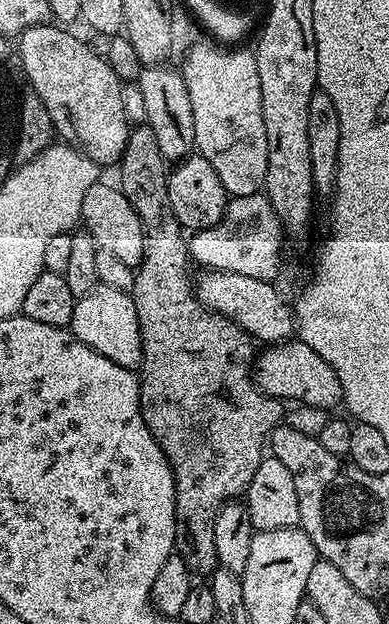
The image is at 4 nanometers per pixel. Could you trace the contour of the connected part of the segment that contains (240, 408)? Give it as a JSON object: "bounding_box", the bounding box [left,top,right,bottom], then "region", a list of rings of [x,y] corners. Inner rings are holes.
{"bounding_box":[117,130,285,576],"region":[[[147,130],[141,132],[128,133],[125,152],[117,163],[117,185],[125,200],[133,204],[133,212],[137,212],[145,236],[143,259],[135,270],[135,283],[129,292],[137,308],[143,341],[143,364],[137,374],[139,407],[175,477],[178,549],[192,572],[199,573],[200,570],[207,576],[217,566],[213,548],[215,515],[220,506],[246,495],[253,472],[257,472],[263,463],[271,431],[284,421],[285,406],[280,399],[263,393],[255,383],[253,363],[257,358],[257,346],[251,335],[225,315],[205,308],[195,295],[192,279],[187,279],[187,238],[169,204],[169,163],[161,156],[161,148],[157,148],[157,136]]]}

